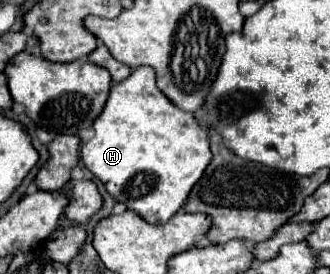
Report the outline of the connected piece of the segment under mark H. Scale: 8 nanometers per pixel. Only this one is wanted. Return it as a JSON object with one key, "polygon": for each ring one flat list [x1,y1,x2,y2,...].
{"polygon":[[137,67,121,83,113,83,109,99,101,115,93,121,95,135,81,145,81,163,87,167,109,191,109,195,123,203,129,211,141,215,147,223,169,221,185,203,189,191,201,179,211,161,207,131,195,121,193,113,175,107,155,85,155,71,151,67]]}

